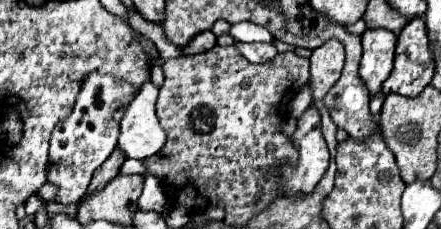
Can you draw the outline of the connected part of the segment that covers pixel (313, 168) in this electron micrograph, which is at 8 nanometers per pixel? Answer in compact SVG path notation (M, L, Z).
M309 106L307 112L299 118L297 132L291 136L299 148L299 162L295 166L283 164L281 184L283 194L309 194L315 184L321 180L329 166L329 150L319 130L319 112L315 106Z

